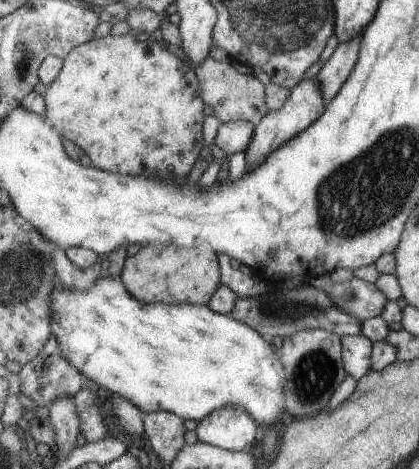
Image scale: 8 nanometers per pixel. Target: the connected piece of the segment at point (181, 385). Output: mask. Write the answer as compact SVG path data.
M120 277L98 278L94 282L94 285L91 285L84 291L69 290L68 288L64 288L61 283L55 287L55 292L52 292L52 295L50 295L50 327L52 327L52 333L50 334L53 336L53 341L62 349L64 357L67 357L72 365L81 369L83 374L86 374L90 380L94 381L95 386L109 389L112 394L127 399L129 402L132 402L132 405L135 405L141 412L146 414L164 410L177 415L181 420L198 421L202 420L210 412L215 411L215 409L222 408L225 405L243 406L248 415L257 424L261 423L268 427L274 425L276 415L282 409L285 409L281 402L283 390L282 385L280 385L282 364L279 360L278 350L272 347L267 337L260 335L260 333L253 330L250 326L236 321L235 318L228 317L227 314L216 313L207 305L138 303L134 297L130 297Z

